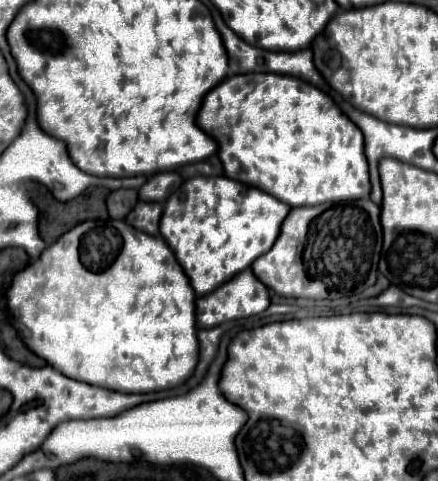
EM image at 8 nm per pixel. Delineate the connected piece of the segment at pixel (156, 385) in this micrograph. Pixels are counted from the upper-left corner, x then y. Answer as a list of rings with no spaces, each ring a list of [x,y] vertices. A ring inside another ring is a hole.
[[[94,220],[94,222],[82,222],[78,226],[74,226],[72,230],[68,230],[66,234],[62,234],[58,238],[58,242],[54,242],[52,246],[48,246],[42,256],[28,264],[24,270],[20,270],[14,280],[12,286],[8,288],[8,310],[14,318],[14,326],[20,332],[24,344],[38,356],[42,356],[44,360],[48,360],[50,366],[58,368],[62,374],[70,376],[70,378],[78,378],[82,382],[90,382],[94,386],[106,386],[110,390],[118,390],[118,392],[156,392],[156,390],[166,390],[166,388],[174,388],[184,384],[196,364],[198,364],[198,356],[200,356],[200,344],[196,338],[196,294],[182,270],[182,266],[178,264],[174,252],[166,246],[164,238],[160,236],[150,236],[150,234],[142,234],[140,230],[134,230],[132,226],[128,226],[124,220]]]

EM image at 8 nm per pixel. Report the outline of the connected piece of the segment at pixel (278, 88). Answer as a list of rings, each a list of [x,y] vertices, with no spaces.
[[[236,74],[204,98],[198,126],[218,142],[228,178],[260,188],[288,206],[346,202],[370,194],[362,132],[316,86],[284,74]]]

